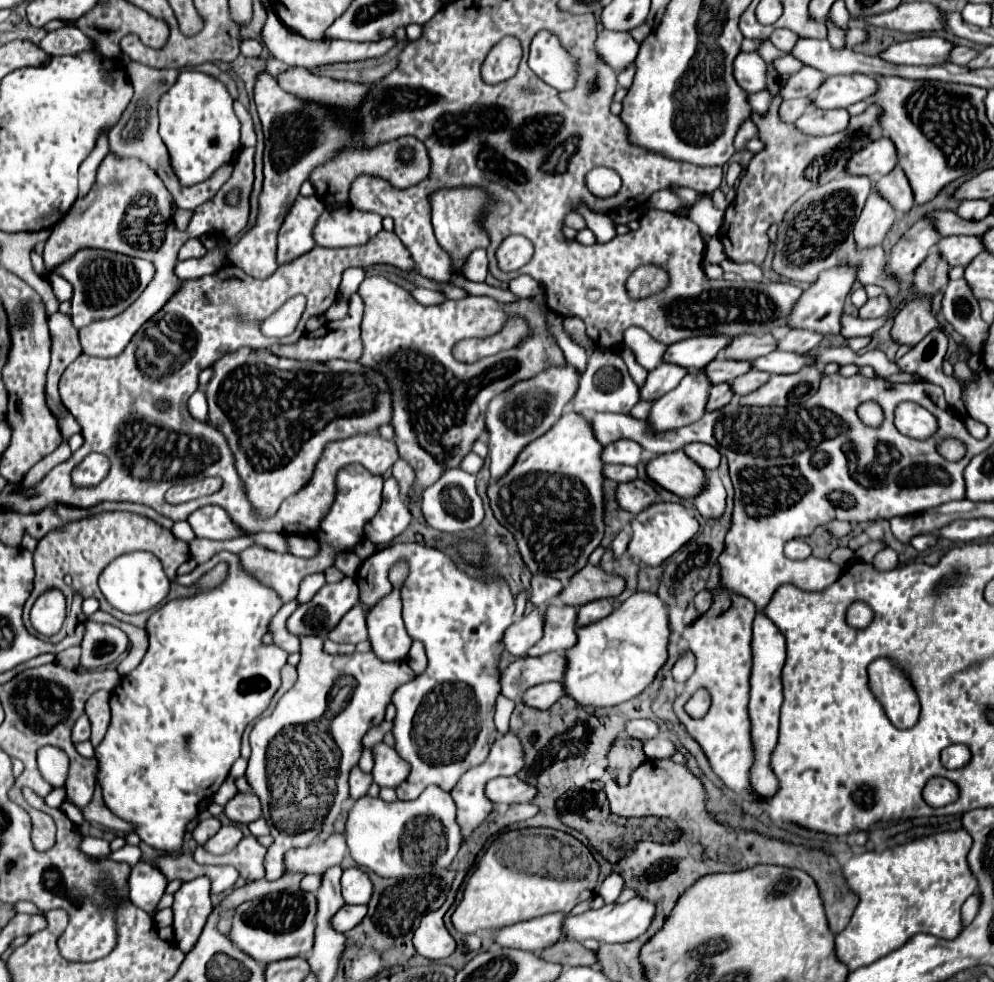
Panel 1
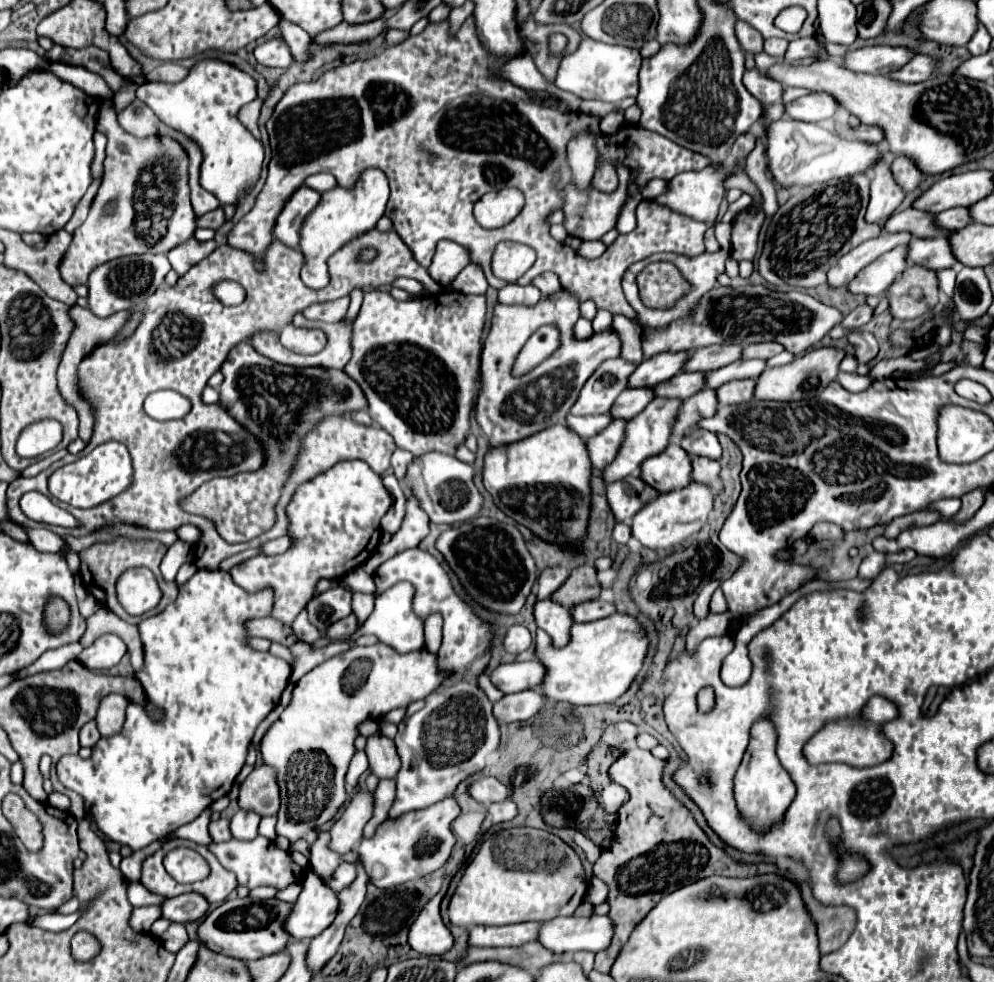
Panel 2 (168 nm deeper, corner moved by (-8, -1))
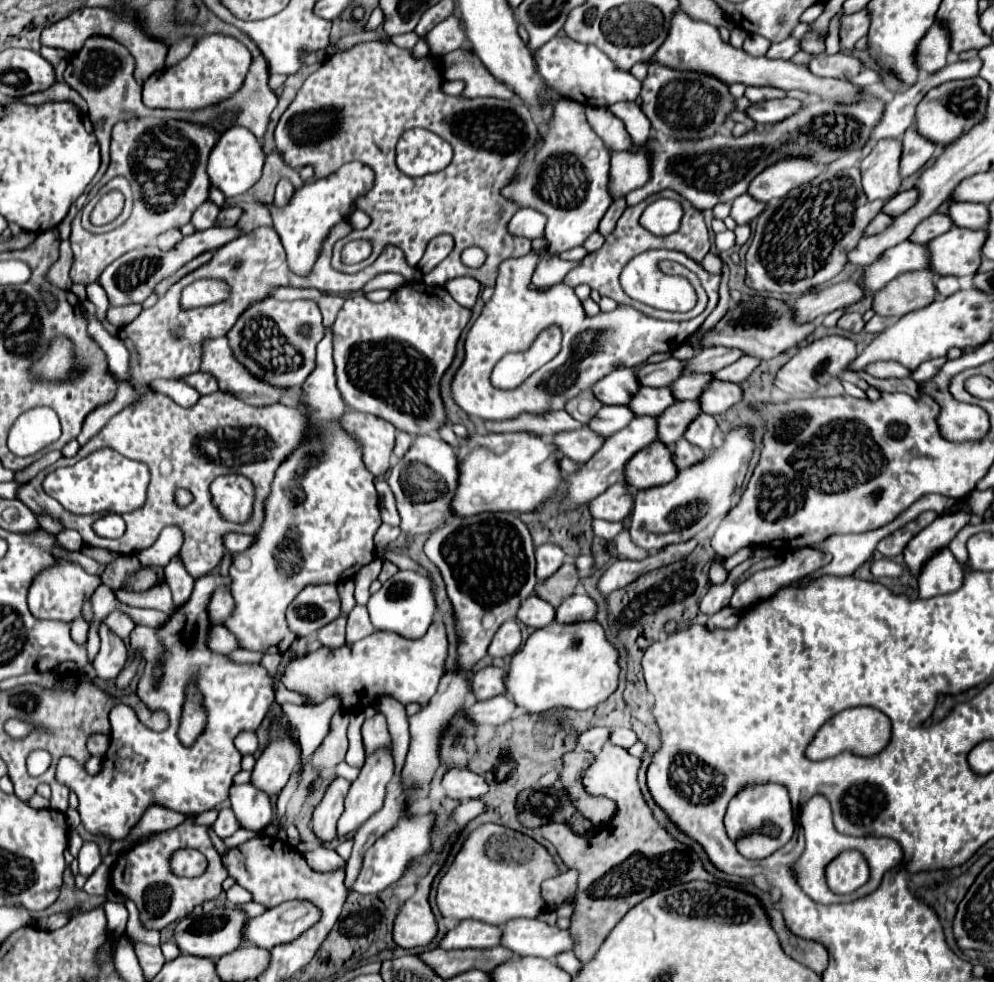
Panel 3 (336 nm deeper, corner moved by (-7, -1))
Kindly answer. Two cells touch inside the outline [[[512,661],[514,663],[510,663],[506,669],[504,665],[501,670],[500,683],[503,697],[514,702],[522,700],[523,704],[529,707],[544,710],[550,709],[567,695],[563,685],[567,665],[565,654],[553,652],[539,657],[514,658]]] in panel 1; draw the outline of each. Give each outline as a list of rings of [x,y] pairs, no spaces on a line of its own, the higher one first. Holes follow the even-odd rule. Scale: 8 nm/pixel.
[[[548,653],[547,655],[540,655],[539,657],[525,656],[522,658],[512,659],[514,663],[510,663],[505,669],[501,670],[501,694],[503,697],[517,702],[521,700],[522,696],[528,689],[534,685],[549,683],[549,682],[563,682],[566,673],[566,656],[562,653]]]
[[[549,682],[534,685],[522,696],[523,704],[536,709],[550,709],[558,700],[565,697],[566,691],[563,682]]]

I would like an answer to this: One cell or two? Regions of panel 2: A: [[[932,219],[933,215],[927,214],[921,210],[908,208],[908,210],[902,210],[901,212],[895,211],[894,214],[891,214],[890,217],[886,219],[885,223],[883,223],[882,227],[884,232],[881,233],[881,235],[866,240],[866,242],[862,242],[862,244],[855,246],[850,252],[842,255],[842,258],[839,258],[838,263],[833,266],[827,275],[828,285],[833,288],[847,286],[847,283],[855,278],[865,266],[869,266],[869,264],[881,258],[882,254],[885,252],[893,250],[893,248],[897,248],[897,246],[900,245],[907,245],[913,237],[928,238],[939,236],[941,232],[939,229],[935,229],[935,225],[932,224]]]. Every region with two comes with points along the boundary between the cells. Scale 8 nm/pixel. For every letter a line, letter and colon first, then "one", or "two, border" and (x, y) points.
A: two, border (884, 232), (909, 230), (913, 236)

